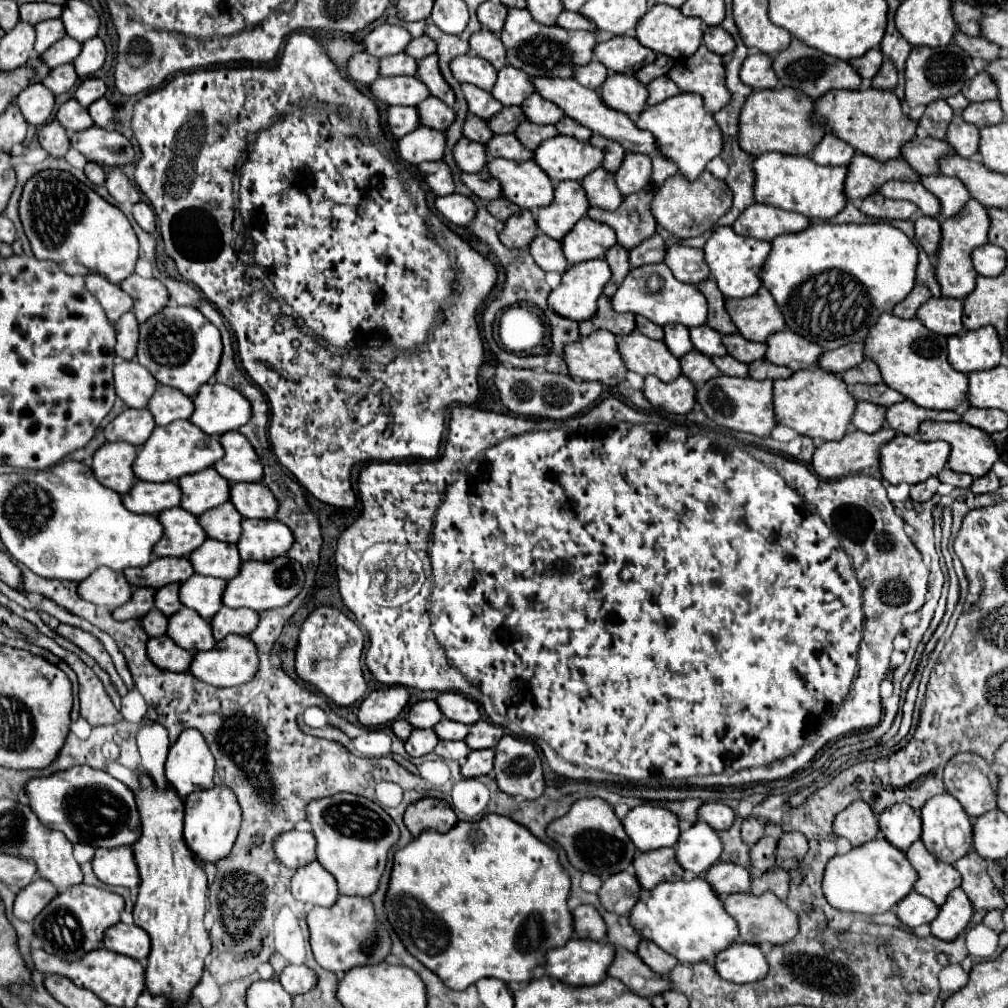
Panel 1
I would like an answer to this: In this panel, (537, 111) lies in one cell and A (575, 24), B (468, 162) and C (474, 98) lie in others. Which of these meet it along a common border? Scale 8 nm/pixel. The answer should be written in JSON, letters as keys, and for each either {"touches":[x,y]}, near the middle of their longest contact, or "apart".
{"A":"apart","B":"apart","C":"apart"}

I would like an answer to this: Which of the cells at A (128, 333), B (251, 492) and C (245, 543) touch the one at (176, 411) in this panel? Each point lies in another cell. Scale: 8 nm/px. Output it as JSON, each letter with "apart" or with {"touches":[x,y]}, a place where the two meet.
{"A":"apart","B":"apart","C":"apart"}

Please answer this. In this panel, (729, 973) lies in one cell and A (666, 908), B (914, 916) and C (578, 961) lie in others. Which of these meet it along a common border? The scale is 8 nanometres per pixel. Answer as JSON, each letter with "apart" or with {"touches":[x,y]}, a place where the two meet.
{"A":{"touches":[723,950]},"B":"apart","C":"apart"}

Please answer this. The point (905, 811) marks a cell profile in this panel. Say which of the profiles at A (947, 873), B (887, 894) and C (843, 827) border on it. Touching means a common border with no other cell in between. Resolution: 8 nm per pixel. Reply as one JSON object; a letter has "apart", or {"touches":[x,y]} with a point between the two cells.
{"A":{"touches":[912,844]},"B":{"touches":[892,843]},"C":{"touches":[878,824]}}

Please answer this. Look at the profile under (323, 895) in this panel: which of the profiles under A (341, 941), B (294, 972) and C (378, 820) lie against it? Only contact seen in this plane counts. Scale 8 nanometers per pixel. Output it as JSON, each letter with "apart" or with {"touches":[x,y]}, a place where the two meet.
{"A":{"touches":[330,905]},"B":"apart","C":{"touches":[330,874]}}

